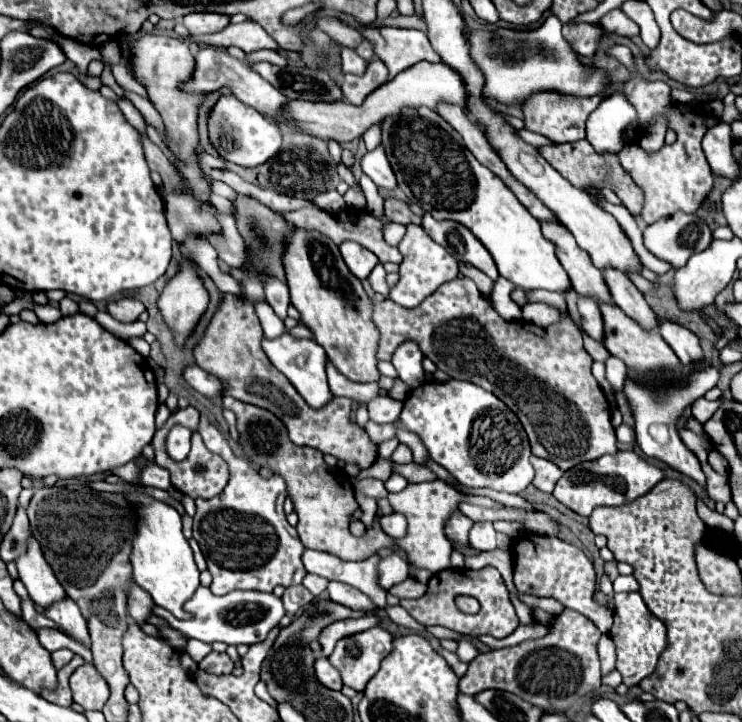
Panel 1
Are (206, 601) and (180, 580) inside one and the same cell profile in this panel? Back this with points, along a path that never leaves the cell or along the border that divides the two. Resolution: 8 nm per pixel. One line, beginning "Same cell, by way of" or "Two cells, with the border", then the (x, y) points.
Two cells, with the border (185, 620), (191, 620), (194, 617), (192, 612), (188, 612), (184, 608), (185, 603), (188, 603), (189, 599), (193, 598), (195, 591), (201, 586)

